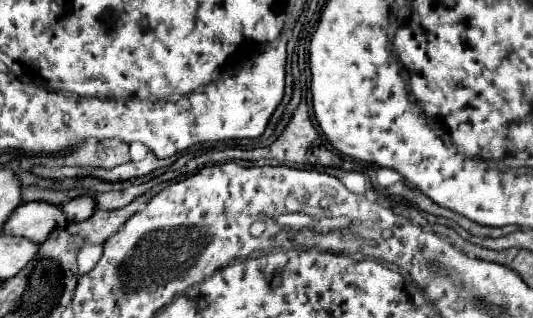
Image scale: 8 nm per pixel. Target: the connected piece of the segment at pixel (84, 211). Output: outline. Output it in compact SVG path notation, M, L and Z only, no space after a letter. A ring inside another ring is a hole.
M80 195L80 197L74 197L72 201L64 203L62 209L64 209L64 213L68 215L70 221L78 223L78 221L88 219L96 211L96 201L88 195Z

